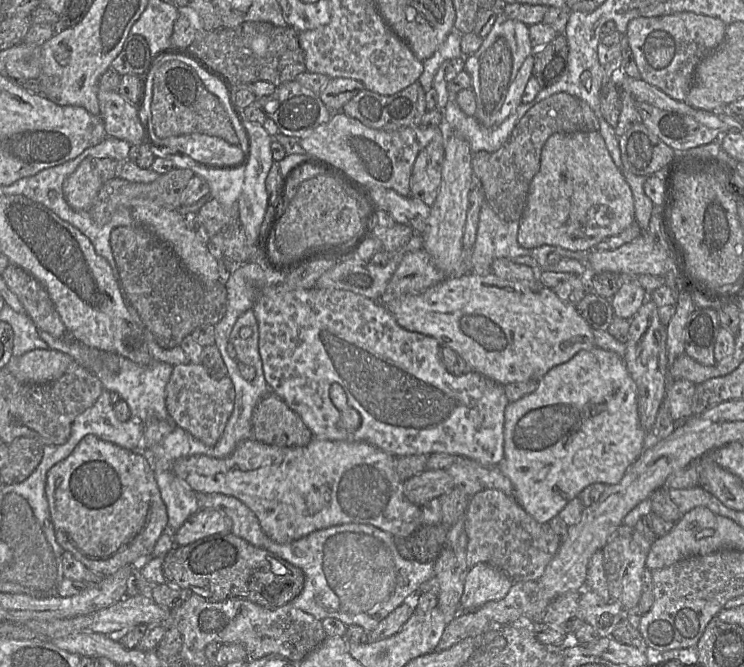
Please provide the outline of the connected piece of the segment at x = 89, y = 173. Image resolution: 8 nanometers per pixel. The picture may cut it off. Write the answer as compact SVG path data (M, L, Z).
M86 158L63 183L63 195L75 211L90 211L104 182L99 177L92 159Z

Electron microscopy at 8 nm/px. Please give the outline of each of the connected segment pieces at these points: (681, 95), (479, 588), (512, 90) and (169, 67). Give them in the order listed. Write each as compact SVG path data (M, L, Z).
M679 12L634 18L628 24L627 38L641 79L673 99L685 101L693 85L696 67L723 42L726 28L727 25L719 18Z
M486 563L469 569L460 599L460 612L477 610L488 602L504 598L514 582L501 571Z
M498 8L496 21L480 48L465 56L464 70L471 77L477 109L474 117L484 127L501 124L522 103L521 98L532 76L534 52L529 38L529 26L510 19Z
M183 61L160 62L154 73L151 113L155 133L160 139L200 133L239 145L239 138L220 100L206 89L196 71Z

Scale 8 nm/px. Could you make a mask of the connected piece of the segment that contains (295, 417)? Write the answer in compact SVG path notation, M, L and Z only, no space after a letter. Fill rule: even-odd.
M270 391L253 411L252 439L269 445L302 447L313 439L313 434L301 417Z

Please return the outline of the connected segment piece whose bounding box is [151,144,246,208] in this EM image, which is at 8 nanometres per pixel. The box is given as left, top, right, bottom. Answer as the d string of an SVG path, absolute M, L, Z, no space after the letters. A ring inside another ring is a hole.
M151 144L151 150L156 158L170 160L175 168L190 169L197 176L206 180L210 187L210 195L224 208L238 204L244 184L246 165L234 170L215 169L198 163L186 154L176 150Z

